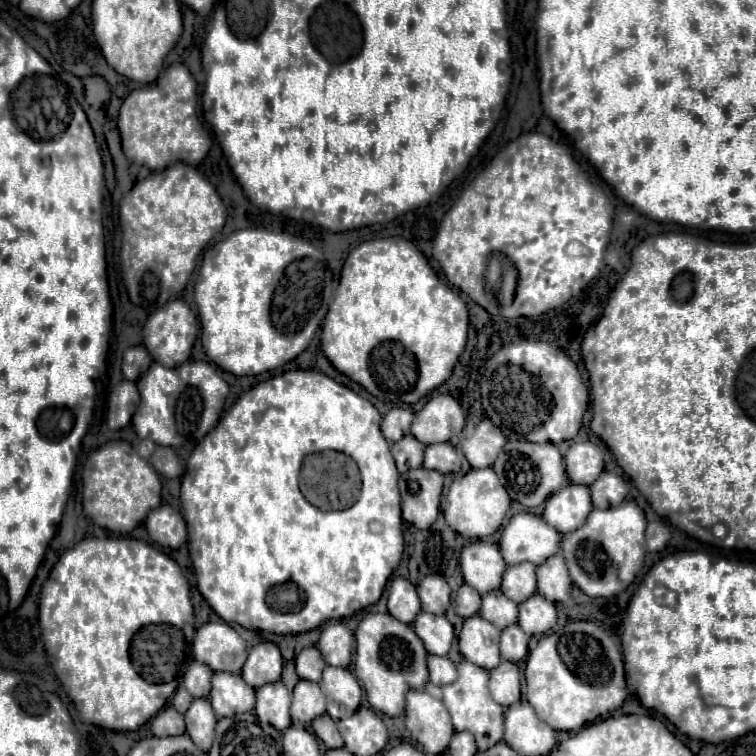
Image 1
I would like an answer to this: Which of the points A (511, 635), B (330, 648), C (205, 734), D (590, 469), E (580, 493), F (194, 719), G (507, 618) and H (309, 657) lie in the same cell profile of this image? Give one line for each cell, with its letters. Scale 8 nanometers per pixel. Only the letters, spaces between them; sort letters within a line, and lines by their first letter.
A
B
C F
D
E
G
H

